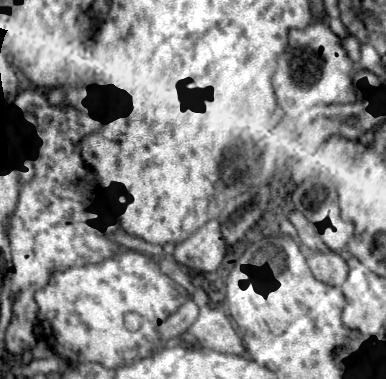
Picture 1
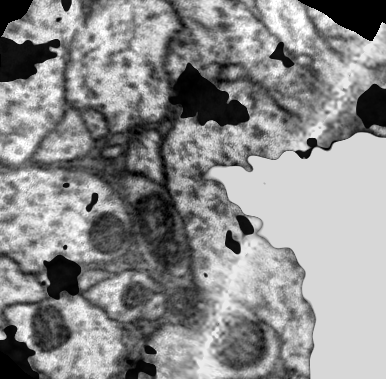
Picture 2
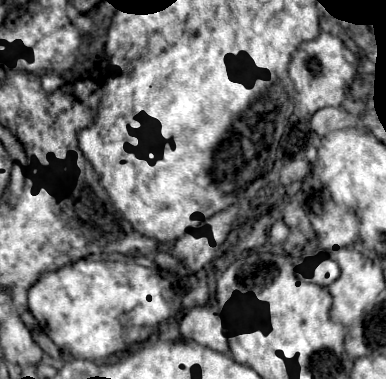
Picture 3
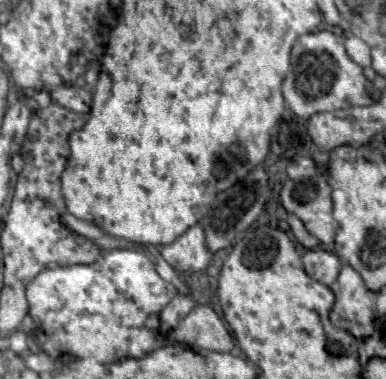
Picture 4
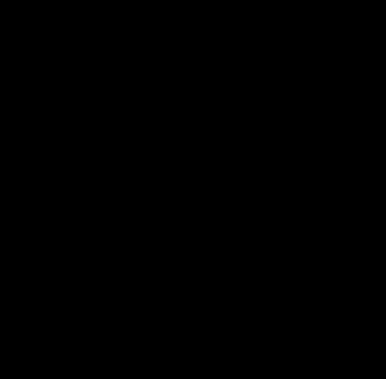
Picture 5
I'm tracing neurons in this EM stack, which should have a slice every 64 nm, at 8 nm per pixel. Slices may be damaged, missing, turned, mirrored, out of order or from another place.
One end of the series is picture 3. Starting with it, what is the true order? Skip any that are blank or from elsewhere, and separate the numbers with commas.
3, 1, 4, 2

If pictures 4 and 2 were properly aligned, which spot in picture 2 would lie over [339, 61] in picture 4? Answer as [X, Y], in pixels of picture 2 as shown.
[243, 370]

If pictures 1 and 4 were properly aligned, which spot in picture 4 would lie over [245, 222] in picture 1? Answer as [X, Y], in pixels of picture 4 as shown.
[236, 219]

